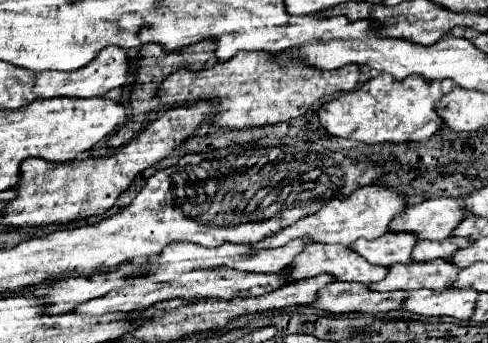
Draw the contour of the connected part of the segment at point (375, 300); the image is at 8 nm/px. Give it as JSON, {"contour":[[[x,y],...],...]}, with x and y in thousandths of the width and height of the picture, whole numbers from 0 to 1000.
{"contour":[[[682,819],[666,843],[654,848],[641,895],[674,907],[674,913],[793,913],[801,901],[818,901],[830,872],[830,848],[814,854],[773,854],[756,843],[756,831]]]}

